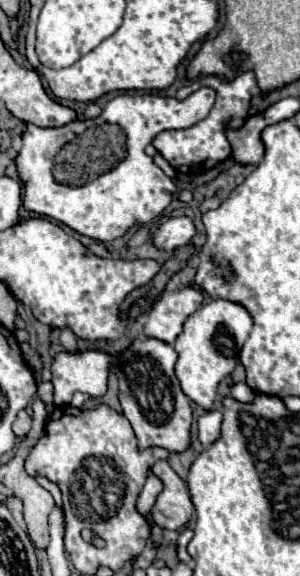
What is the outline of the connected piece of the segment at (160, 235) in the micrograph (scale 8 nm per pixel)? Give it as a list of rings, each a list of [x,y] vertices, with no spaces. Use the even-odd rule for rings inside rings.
[[[170,217],[154,233],[154,245],[160,249],[172,251],[172,249],[188,245],[188,241],[194,237],[194,233],[196,233],[196,227],[194,227],[192,219]]]

